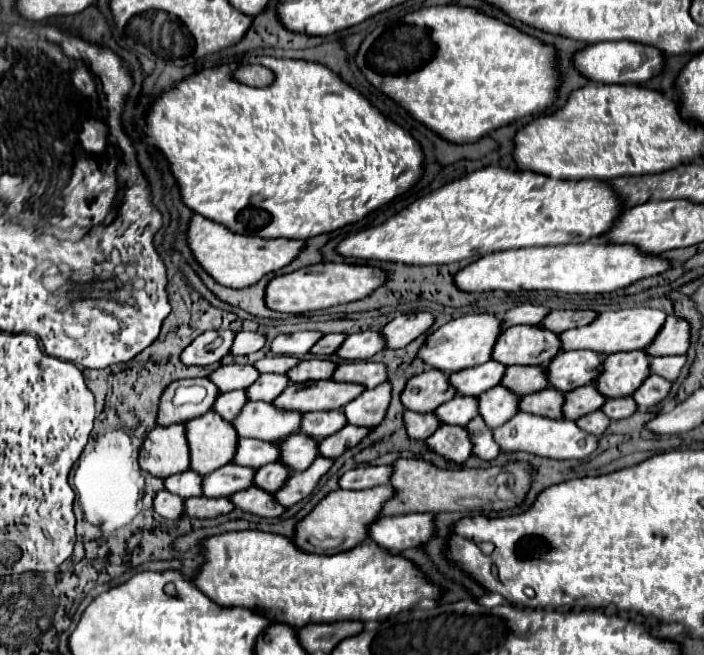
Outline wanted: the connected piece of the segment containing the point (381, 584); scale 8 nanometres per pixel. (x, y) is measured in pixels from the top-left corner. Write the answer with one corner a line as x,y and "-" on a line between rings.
230,531
206,537
202,543
202,565
194,573
194,585
204,591
214,603
222,607
248,607
274,623
286,623
296,631
308,623
334,623
334,621
380,621
408,611
422,599
438,599
440,589
422,577
422,573
400,555
390,555
372,545
356,545
350,551
336,555
310,555
296,551
292,539
264,533
264,531

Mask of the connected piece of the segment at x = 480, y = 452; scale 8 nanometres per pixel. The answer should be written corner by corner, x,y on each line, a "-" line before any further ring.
478,415
468,423
468,435
472,441
472,453
482,459
482,461
492,461
498,453
500,447
496,445
496,441
492,439
492,431
484,425
484,419

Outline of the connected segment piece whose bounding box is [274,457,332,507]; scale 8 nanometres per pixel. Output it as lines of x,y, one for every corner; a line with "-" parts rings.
316,457
306,471
292,473
292,475
286,479
286,483
274,493
276,501
280,501
280,505
284,505
284,507
290,507
290,505
302,501
306,495
312,493
312,489
316,487
318,479
320,479
330,467
332,467
332,459

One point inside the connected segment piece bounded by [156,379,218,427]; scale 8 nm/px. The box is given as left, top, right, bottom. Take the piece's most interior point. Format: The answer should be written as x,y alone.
168,414

